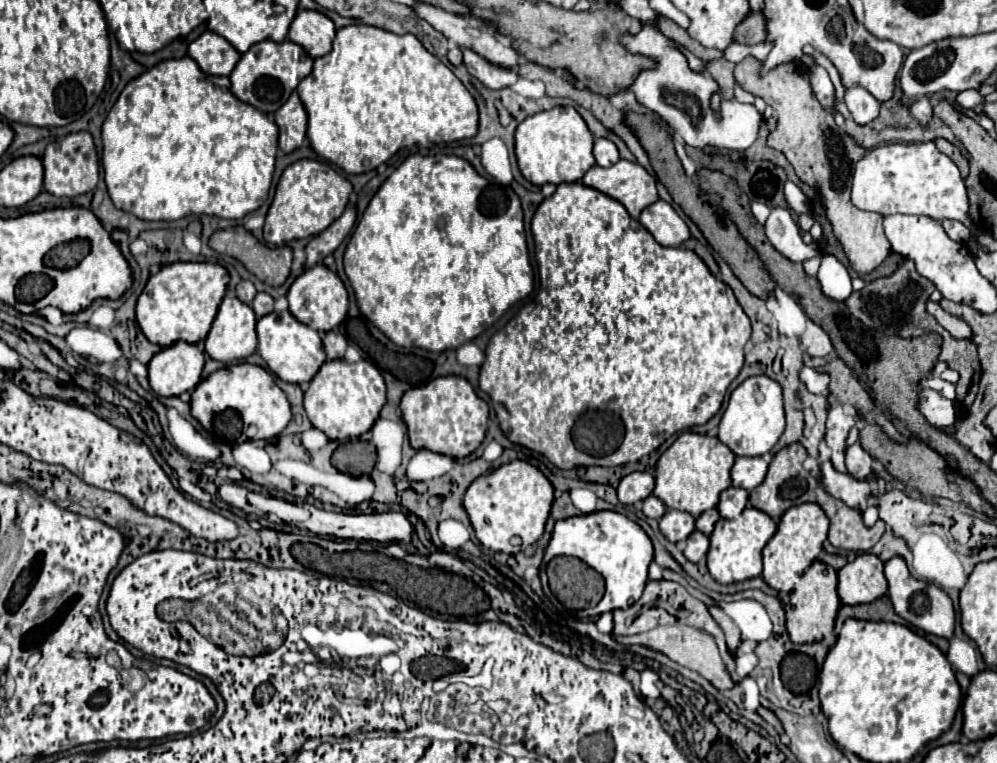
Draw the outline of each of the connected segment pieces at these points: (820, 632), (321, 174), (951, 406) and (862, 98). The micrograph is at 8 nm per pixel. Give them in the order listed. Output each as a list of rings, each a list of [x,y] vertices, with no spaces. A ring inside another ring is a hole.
[[[815,561],[799,579],[795,591],[791,591],[789,601],[785,605],[785,617],[787,617],[787,633],[793,643],[813,643],[823,639],[833,625],[835,615],[839,609],[839,595],[837,595],[837,571],[823,563]]]
[[[299,159],[291,163],[279,179],[273,203],[267,211],[263,225],[265,241],[273,245],[283,245],[293,239],[317,235],[319,231],[327,229],[335,219],[339,219],[339,215],[343,215],[351,191],[351,183],[329,163],[317,159]]]
[[[933,389],[920,392],[917,407],[927,421],[937,428],[949,427],[957,419],[957,405]]]
[[[851,87],[845,91],[845,105],[851,111],[851,117],[859,125],[867,125],[879,117],[879,101],[865,91],[863,87]]]

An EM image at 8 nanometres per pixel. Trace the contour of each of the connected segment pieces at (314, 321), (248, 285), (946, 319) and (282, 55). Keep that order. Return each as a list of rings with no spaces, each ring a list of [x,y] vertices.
[[[315,265],[311,269],[305,269],[291,283],[287,291],[287,299],[289,299],[289,311],[293,313],[293,317],[319,333],[327,333],[335,329],[345,319],[347,307],[349,307],[349,297],[343,281],[337,277],[337,273],[329,271],[325,265]]]
[[[241,281],[235,291],[237,291],[237,297],[239,297],[243,303],[247,303],[247,305],[253,301],[253,297],[255,297],[255,293],[257,293],[251,281]]]
[[[929,301],[927,303],[927,311],[957,339],[969,339],[971,337],[971,327],[967,327],[967,323],[963,323],[963,319],[943,311],[943,307],[939,307],[939,303]]]
[[[261,41],[261,43],[255,43],[247,53],[241,55],[237,67],[233,69],[229,77],[231,91],[243,103],[249,103],[257,107],[259,111],[271,115],[289,99],[289,95],[297,89],[299,81],[305,79],[311,71],[313,71],[313,59],[297,43]]]

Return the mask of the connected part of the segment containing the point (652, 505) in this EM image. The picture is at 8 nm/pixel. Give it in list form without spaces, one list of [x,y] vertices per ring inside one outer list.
[[[649,495],[645,501],[643,501],[643,509],[641,509],[647,517],[651,517],[651,519],[661,519],[663,517],[663,513],[667,511],[667,507],[663,505],[663,501],[661,499],[657,499],[655,495]]]

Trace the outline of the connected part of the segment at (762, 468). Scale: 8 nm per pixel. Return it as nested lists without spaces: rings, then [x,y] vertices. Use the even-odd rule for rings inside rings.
[[[737,457],[731,469],[733,487],[743,487],[747,491],[761,485],[767,473],[767,461],[763,457]]]

